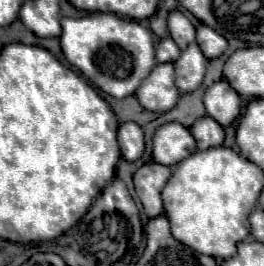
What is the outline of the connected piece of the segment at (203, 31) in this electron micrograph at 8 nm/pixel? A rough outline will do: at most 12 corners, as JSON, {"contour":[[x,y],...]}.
{"contour":[[210,26],[198,28],[196,40],[208,60],[222,56],[226,38]]}

